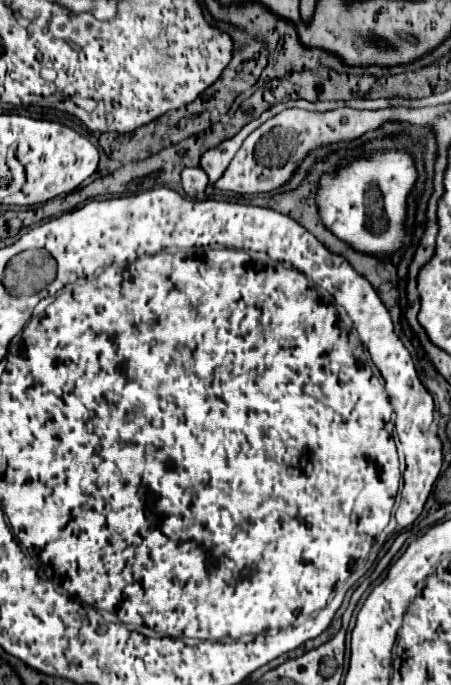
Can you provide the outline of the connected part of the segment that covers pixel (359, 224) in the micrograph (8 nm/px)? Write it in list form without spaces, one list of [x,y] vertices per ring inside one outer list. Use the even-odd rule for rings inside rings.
[[[368,153],[344,169],[340,169],[336,175],[324,175],[320,181],[320,189],[316,193],[316,205],[320,209],[320,217],[324,225],[342,241],[346,241],[352,249],[360,253],[374,253],[376,257],[384,259],[386,255],[392,255],[404,245],[404,221],[406,221],[406,195],[414,187],[416,181],[416,169],[412,163],[412,157],[408,153]],[[376,187],[382,195],[384,205],[384,219],[386,227],[382,231],[376,231],[368,225],[370,207],[366,203],[366,193]]]

